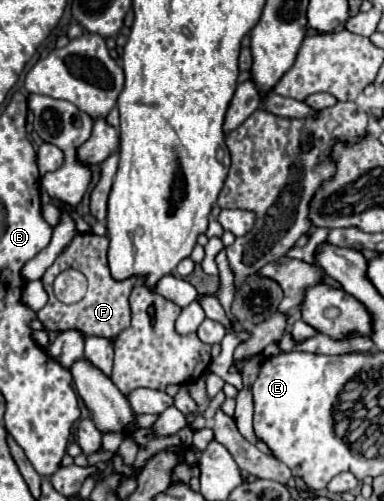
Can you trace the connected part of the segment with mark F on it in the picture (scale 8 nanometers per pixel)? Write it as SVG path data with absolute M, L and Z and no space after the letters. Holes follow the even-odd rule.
M77 234L73 242L67 246L65 252L57 256L57 260L47 268L43 274L43 286L49 294L49 302L37 312L37 318L43 322L45 330L51 332L63 332L69 328L81 330L85 336L105 336L105 338L115 338L121 330L125 330L131 324L131 310L129 310L129 292L133 286L137 286L139 280L131 276L131 280L115 280L111 276L111 270L107 268L107 248L109 248L109 238L97 236L97 234ZM75 268L85 274L89 288L87 294L81 302L77 304L63 304L53 296L53 280L59 272Z

